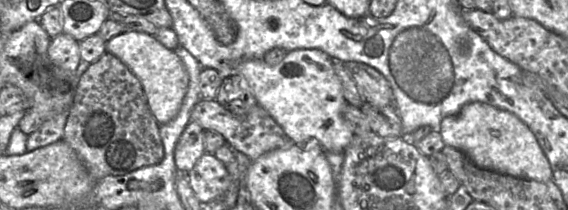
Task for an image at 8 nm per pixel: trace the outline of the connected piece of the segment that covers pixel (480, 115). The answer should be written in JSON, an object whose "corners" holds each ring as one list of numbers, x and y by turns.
{"corners":[[471,102,465,104,456,115,443,118,439,131,445,145,465,153,472,163,481,169,539,182,552,180,550,163,535,135,523,121,506,110,482,102]]}

